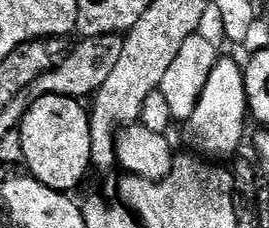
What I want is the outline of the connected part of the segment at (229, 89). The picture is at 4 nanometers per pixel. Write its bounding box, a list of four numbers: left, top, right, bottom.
[184,58,249,158]

